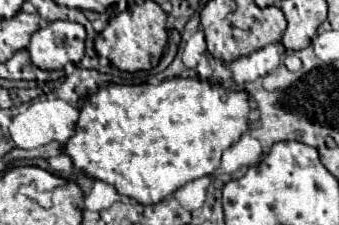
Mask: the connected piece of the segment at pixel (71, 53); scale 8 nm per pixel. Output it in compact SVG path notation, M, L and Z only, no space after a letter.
M53 21L37 29L27 47L31 61L39 69L63 69L67 63L83 59L85 27L73 21Z

